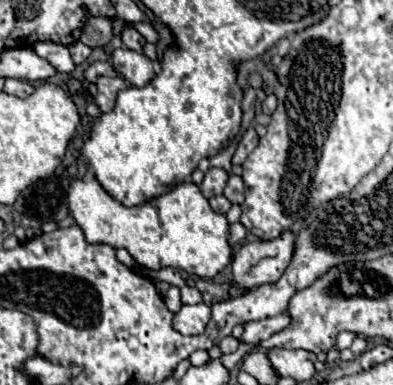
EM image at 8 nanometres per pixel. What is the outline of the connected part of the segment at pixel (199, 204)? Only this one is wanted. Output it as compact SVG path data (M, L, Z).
M75 178L67 192L67 204L71 216L83 234L87 234L89 244L125 248L145 268L155 270L157 258L161 268L171 266L199 278L213 278L231 260L231 246L227 242L229 224L223 214L211 210L199 186L193 182L183 182L141 206L129 208L119 200L113 200L113 196L109 196L109 192L97 184L97 178Z

